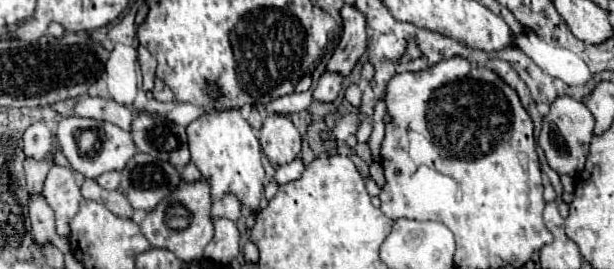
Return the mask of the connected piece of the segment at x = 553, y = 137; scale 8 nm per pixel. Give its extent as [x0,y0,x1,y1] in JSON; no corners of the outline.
[539,96,595,178]

